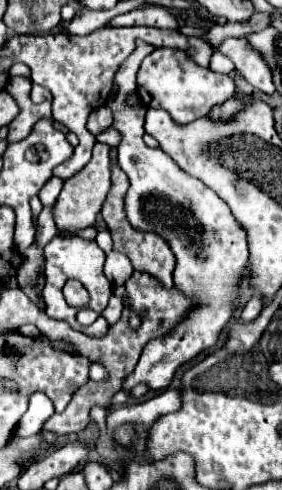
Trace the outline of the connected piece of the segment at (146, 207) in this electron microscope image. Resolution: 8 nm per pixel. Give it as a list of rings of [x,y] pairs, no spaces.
[[[137,41],[135,51],[117,69],[107,99],[107,105],[113,111],[113,129],[121,133],[121,143],[117,147],[119,165],[131,181],[125,195],[125,215],[139,231],[155,233],[167,241],[177,259],[173,273],[175,287],[191,301],[191,307],[167,335],[145,345],[133,375],[123,383],[123,389],[133,389],[139,383],[147,383],[151,389],[167,389],[181,365],[189,363],[205,349],[215,347],[221,331],[239,307],[239,287],[247,267],[247,235],[227,203],[199,179],[183,173],[161,149],[151,149],[143,143],[145,107],[131,105],[129,97],[135,93],[139,65],[149,53],[153,53],[153,45]]]

